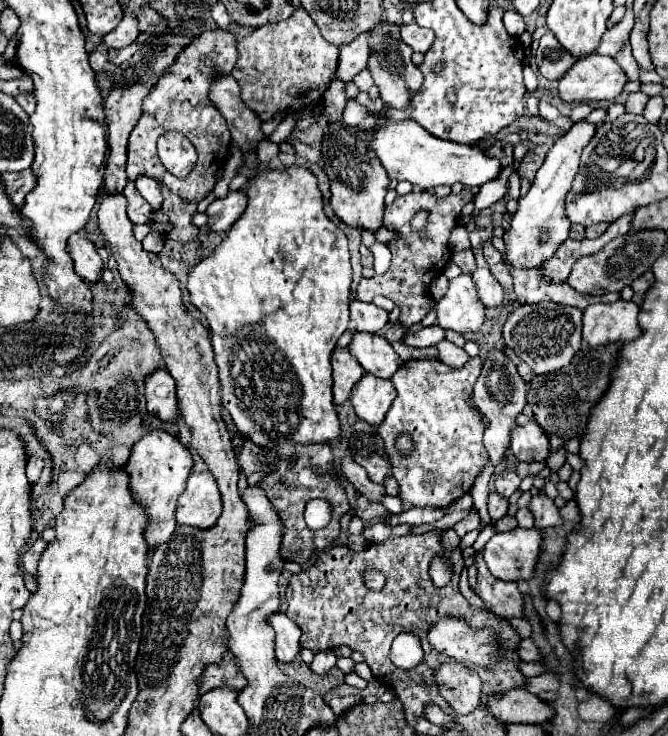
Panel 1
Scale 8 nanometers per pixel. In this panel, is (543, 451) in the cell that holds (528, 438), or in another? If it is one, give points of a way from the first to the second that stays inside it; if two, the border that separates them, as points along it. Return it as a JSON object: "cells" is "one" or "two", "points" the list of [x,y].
{"cells":"one","points":[[537,443]]}

